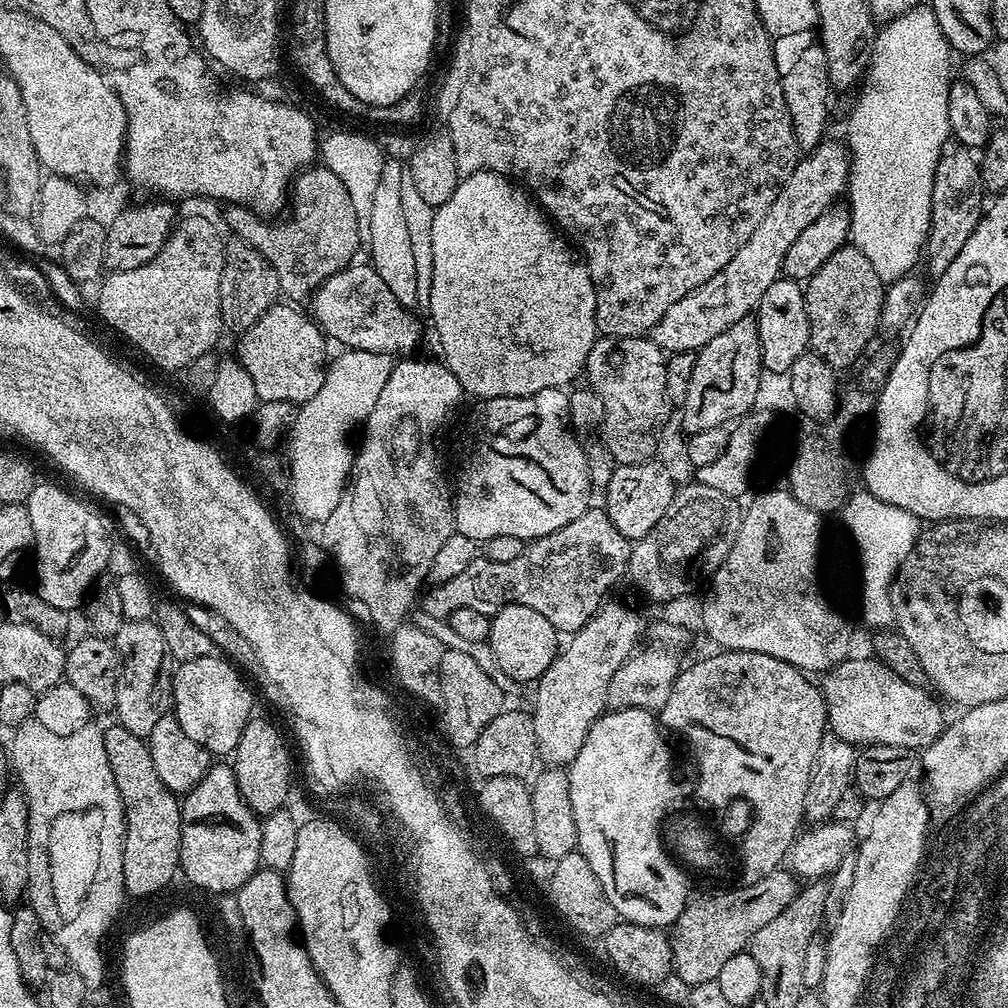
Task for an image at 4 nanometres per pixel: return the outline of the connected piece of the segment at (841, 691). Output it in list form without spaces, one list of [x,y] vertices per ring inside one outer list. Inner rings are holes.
[[[877,658],[843,660],[842,663],[835,664],[833,668],[823,673],[822,680],[824,680],[824,684],[822,683],[824,705],[828,711],[827,727],[830,729],[831,735],[842,738],[853,746],[889,744],[890,746],[906,746],[913,750],[923,750],[937,740],[946,727],[944,712],[936,705],[937,697],[927,687],[917,686],[898,678],[890,666],[884,665]]]

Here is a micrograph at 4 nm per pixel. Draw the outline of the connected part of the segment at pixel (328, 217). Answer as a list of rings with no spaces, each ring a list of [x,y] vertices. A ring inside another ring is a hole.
[[[309,166],[297,175],[290,189],[290,207],[286,215],[280,218],[285,220],[277,219],[273,222],[271,219],[256,215],[251,208],[245,208],[242,204],[229,203],[225,208],[228,209],[224,212],[224,220],[228,223],[229,230],[233,232],[231,235],[261,252],[266,262],[274,266],[274,274],[278,274],[280,291],[289,301],[307,301],[320,284],[326,282],[326,278],[338,274],[357,259],[356,251],[360,248],[362,221],[358,218],[358,214],[354,214],[354,202],[350,202],[346,186],[342,186],[338,174],[334,174],[334,170],[329,168]]]

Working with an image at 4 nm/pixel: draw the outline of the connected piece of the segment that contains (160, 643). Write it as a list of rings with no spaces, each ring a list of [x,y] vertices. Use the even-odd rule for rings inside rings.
[[[130,620],[125,621],[123,626],[117,630],[112,641],[121,657],[121,672],[115,684],[115,706],[113,708],[115,719],[132,734],[146,738],[153,732],[158,718],[164,714],[158,690],[158,676],[162,662],[168,656],[165,639],[155,621]]]

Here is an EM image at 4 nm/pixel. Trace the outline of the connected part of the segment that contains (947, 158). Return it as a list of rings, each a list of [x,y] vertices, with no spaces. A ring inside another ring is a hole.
[[[950,146],[940,156],[935,170],[931,200],[931,226],[925,241],[924,263],[932,280],[946,274],[947,267],[957,258],[974,227],[983,216],[986,192],[981,182],[979,161],[960,146]],[[984,200],[984,201],[983,201]]]

